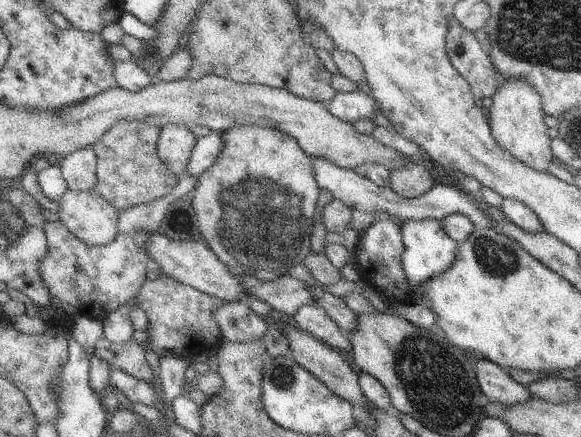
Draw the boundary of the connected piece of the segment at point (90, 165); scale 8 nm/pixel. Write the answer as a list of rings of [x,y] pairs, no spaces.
[[[92,148],[65,155],[59,166],[70,190],[90,191],[97,185],[97,156]]]

